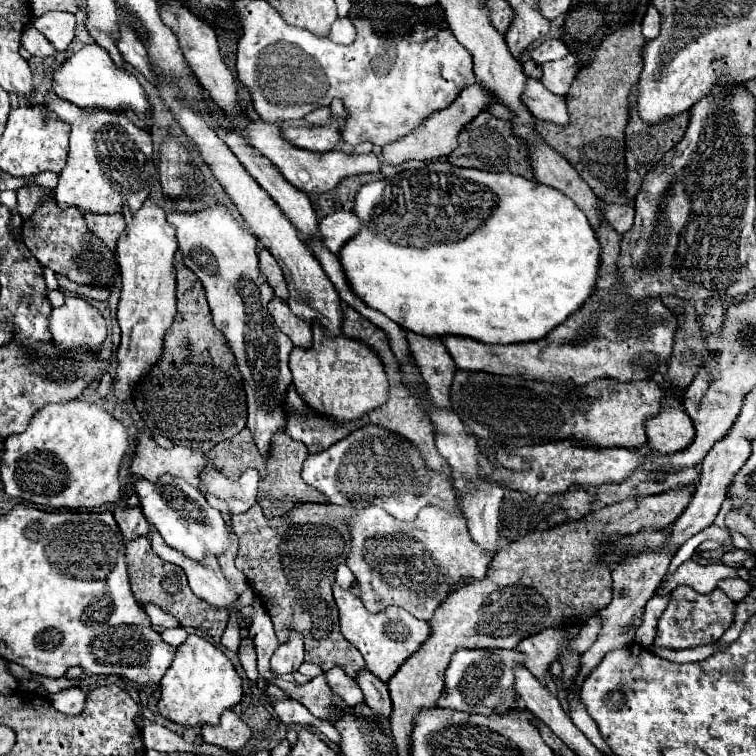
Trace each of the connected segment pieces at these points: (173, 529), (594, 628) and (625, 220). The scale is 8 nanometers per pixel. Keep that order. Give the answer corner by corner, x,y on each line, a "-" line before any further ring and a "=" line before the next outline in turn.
161,476
159,482
149,482
143,478
131,478
131,486
135,494
139,496
139,506
147,518
149,524
153,524
163,540
187,554
193,560
201,560
207,552
221,556
229,544
227,528
223,522
223,516
219,510
211,508
203,494
189,486
185,480
179,480
175,476
=
595,614
593,618
589,618
589,620
585,622
585,626
581,626
581,634
573,640
571,648
573,648
575,652
583,654
587,648
591,648
591,644
595,642
599,630
601,630
601,618
599,618
599,614
=
605,204
603,206
603,216
617,234
625,234
633,226
633,208
631,206

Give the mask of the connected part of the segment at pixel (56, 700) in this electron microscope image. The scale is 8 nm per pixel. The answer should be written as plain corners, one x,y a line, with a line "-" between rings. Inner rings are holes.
67,688
57,694
49,694
51,704
63,714
81,714
87,702
87,694
81,688

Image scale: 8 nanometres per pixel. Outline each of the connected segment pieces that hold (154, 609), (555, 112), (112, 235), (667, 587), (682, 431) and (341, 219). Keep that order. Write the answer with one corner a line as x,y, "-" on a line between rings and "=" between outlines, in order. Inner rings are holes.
141,604
141,608
143,608
145,614
149,616
149,622
151,622
153,630
157,630
157,632
163,632
163,630
167,630
167,628
177,628
177,626
179,626
177,618
173,618
173,616
167,614
167,612
163,612
163,610
161,610
159,606
155,606
155,604
=
527,78
527,84
525,84
525,90
523,90
523,96
521,98
523,98
521,102
527,106
527,110
537,120
551,120
551,122
561,124
561,126
569,122
565,98
549,92
541,84
541,80
=
87,214
85,216
87,228
101,238
103,244
107,244
107,248
115,254
117,248
117,240
125,234
125,220
121,214
107,214
107,216
93,216
=
695,560
683,562
673,574
667,574
663,584
657,588
657,596
667,596
681,584
689,584
695,591
701,594
711,594
719,580
737,576
737,570
725,564
709,562
709,564
697,564
=
661,410
655,418
647,420
645,428
649,448
659,454
681,452
695,438
695,428
685,410
=
341,210
341,212
325,216
319,222
317,238
321,238
321,242
327,250
331,250
333,254
339,254
343,244
349,238
353,238
355,232
359,232
359,220
351,212

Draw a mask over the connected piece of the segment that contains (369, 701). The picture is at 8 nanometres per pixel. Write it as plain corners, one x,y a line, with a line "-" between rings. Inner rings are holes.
363,670
363,674
359,674
357,684
363,690
365,704
373,710
373,714
379,718
389,718
393,708
391,708
387,686
377,676
373,676
369,670

